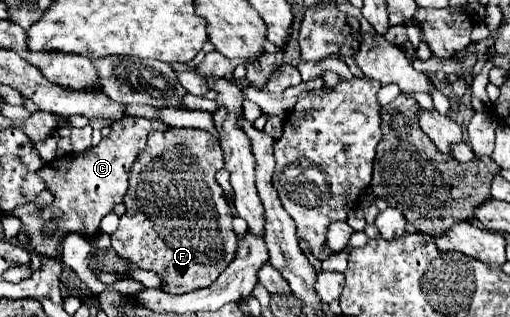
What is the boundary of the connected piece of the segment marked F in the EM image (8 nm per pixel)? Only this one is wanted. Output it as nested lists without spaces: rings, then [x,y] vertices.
[[[167,128],[151,130],[145,150],[133,162],[129,172],[129,190],[125,194],[127,214],[121,216],[119,228],[111,234],[113,250],[137,264],[139,268],[157,272],[165,286],[165,292],[185,294],[197,288],[211,286],[221,270],[229,266],[237,252],[237,236],[233,232],[233,214],[225,198],[225,192],[215,180],[215,172],[223,168],[223,154],[219,142],[199,128]]]

